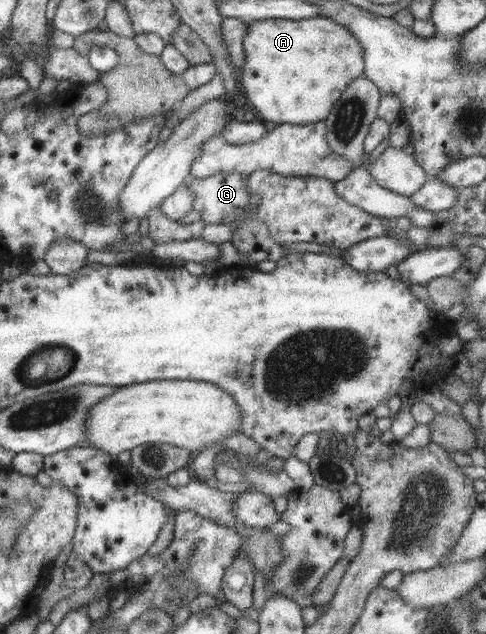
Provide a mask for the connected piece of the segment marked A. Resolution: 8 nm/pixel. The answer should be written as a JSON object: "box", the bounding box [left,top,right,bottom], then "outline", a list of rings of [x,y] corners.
{"box":[239,19,363,126],"outline":[[[265,19],[248,25],[243,35],[245,61],[239,68],[239,85],[252,109],[271,126],[324,120],[345,87],[363,75],[361,46],[349,29],[329,19]]]}

